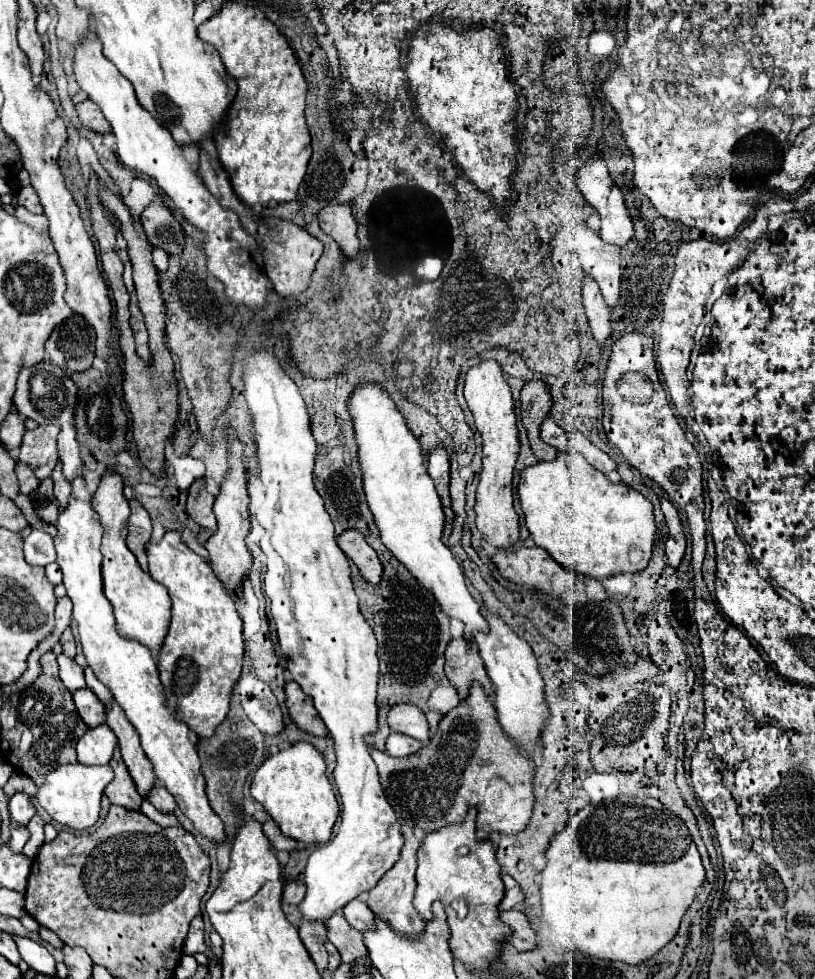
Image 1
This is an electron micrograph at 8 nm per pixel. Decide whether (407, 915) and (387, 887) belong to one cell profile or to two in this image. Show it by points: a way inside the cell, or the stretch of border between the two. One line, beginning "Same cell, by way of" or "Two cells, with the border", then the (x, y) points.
Same cell, by way of (390, 905)

